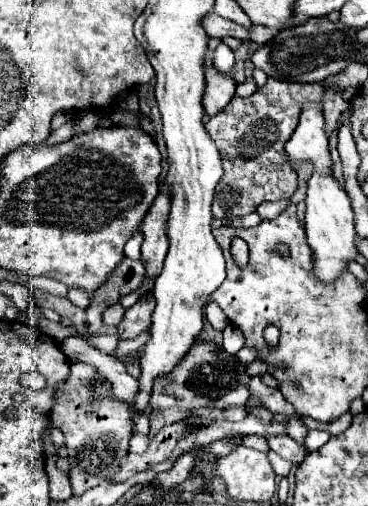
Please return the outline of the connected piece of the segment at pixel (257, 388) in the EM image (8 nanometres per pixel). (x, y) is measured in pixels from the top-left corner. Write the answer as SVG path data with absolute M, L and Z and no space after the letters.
M254 376L254 378L248 382L248 390L250 390L250 396L252 396L254 400L258 400L262 406L266 406L270 412L280 412L280 414L286 414L288 418L298 416L298 414L292 410L292 406L288 406L288 402L284 400L284 396L282 396L276 388L264 386L258 376Z

